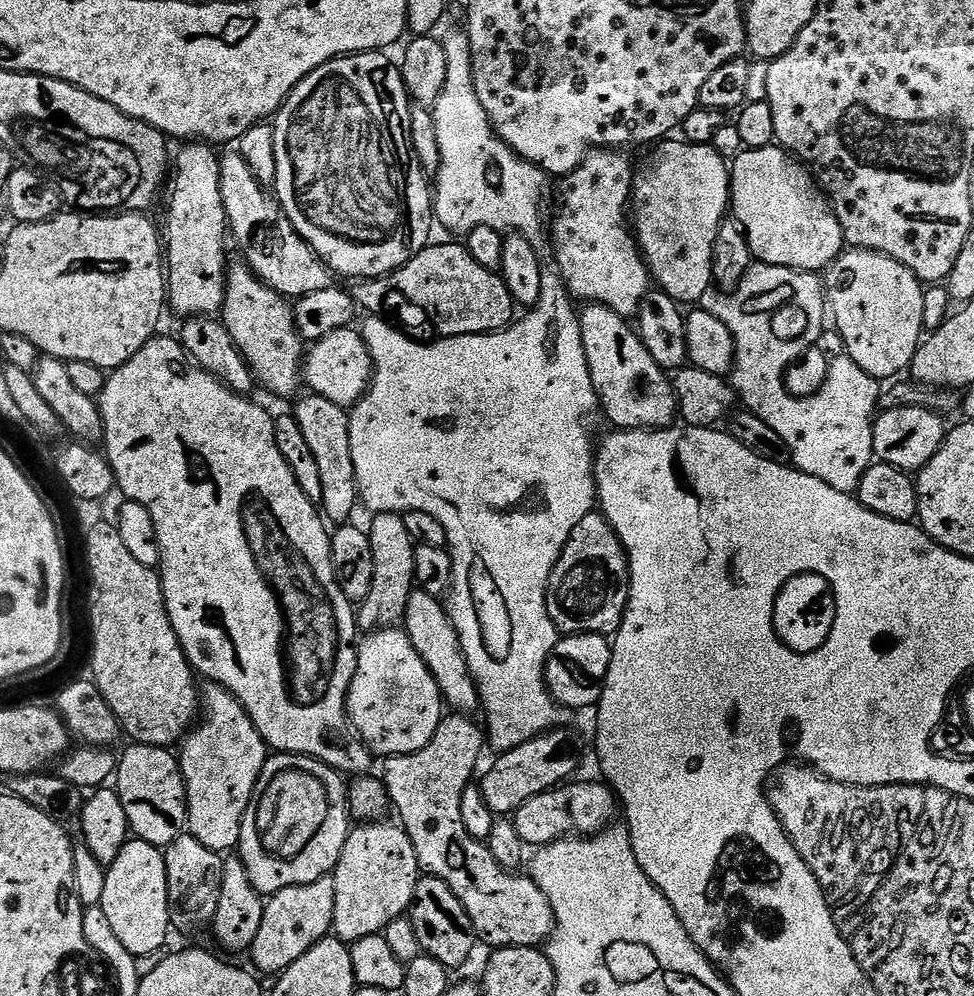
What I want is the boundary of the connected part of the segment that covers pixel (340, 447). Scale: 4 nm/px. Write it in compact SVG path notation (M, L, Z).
M301 395L295 401L297 404L294 415L298 426L302 426L302 434L305 435L310 450L314 450L314 458L318 461L318 471L322 477L322 498L318 504L323 515L333 525L343 526L353 519L352 515L360 504L360 491L354 474L354 454L350 454L349 413L342 406L330 402L330 398L307 395Z

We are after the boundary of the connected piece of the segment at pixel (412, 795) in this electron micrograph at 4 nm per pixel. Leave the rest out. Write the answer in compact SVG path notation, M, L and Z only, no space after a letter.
M448 714L443 717L434 730L434 738L422 746L422 750L405 756L389 756L383 761L382 779L384 788L394 812L397 812L399 823L406 830L410 842L414 842L414 854L418 854L421 873L438 878L454 890L454 898L462 902L477 937L493 949L498 948L540 948L552 936L556 929L554 910L550 898L542 894L540 887L532 881L531 875L516 876L515 871L504 868L490 854L487 843L475 840L462 822L462 790L473 783L472 775L480 764L480 755L486 749L486 732L472 721L468 714Z

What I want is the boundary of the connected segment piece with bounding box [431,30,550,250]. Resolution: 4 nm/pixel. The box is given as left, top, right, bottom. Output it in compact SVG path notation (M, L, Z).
M467 31L452 32L448 37L443 37L442 43L446 50L446 86L442 86L442 94L438 94L438 102L431 109L434 118L434 130L438 130L438 154L440 155L440 168L434 173L434 220L448 232L460 232L466 234L478 226L490 226L498 230L501 234L515 234L525 236L529 242L538 250L543 249L546 244L546 220L544 224L544 187L550 183L549 177L538 166L526 162L517 156L511 148L506 147L498 138L498 134L492 129L492 124L488 121L486 110L482 110L482 102L478 102L478 94L474 86L474 70L472 69L472 47L468 41Z

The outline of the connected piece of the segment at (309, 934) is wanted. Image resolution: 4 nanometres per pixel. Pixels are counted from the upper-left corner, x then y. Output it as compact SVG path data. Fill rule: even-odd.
M323 876L318 878L318 882L310 882L306 886L290 886L286 890L278 890L267 897L264 905L262 926L250 949L251 967L257 973L285 972L294 962L298 962L298 958L302 958L302 954L306 954L306 950L310 950L310 946L332 932L333 918L334 882L331 876Z

